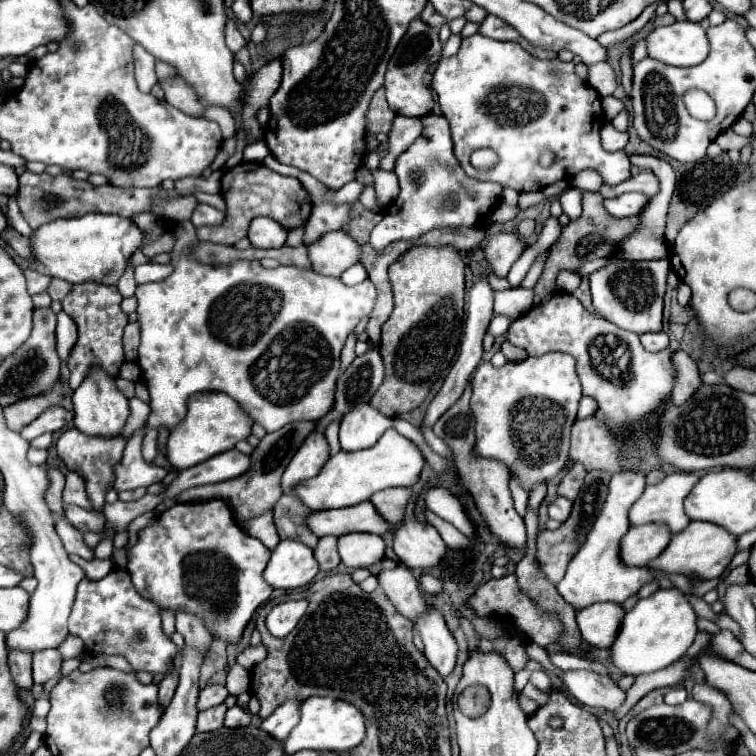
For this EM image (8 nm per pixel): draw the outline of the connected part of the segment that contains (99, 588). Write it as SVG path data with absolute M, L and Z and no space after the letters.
M124 569L110 571L100 581L80 581L68 629L84 641L88 653L124 655L134 671L168 673L172 669L172 659L178 653L178 647L162 633L160 609L136 593L130 575Z

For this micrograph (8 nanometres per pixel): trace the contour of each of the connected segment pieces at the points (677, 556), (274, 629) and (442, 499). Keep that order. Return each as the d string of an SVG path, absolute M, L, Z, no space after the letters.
M690 521L690 525L682 529L682 533L672 535L672 543L668 543L668 547L652 563L648 563L648 569L662 571L668 575L680 573L686 577L696 577L700 581L710 581L722 575L724 567L732 561L734 553L736 537L730 535L726 529L720 529L718 525L706 521Z
M300 599L300 601L286 601L286 603L276 605L276 607L270 611L268 619L266 619L268 631L270 631L274 637L284 637L284 635L288 635L288 633L296 627L296 623L300 621L300 617L304 615L306 607L308 607L308 603L306 603L304 599Z
M426 489L424 499L426 499L426 507L430 511L434 511L438 517L452 523L466 537L474 533L474 527L472 527L466 511L462 507L460 497L452 495L448 489Z

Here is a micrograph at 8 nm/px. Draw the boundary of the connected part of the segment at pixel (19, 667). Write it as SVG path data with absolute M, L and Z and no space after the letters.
M10 651L8 653L8 665L14 677L14 683L22 689L30 689L34 685L32 681L32 653L26 651Z

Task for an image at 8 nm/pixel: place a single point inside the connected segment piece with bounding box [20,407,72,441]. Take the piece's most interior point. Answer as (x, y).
(53, 419)

